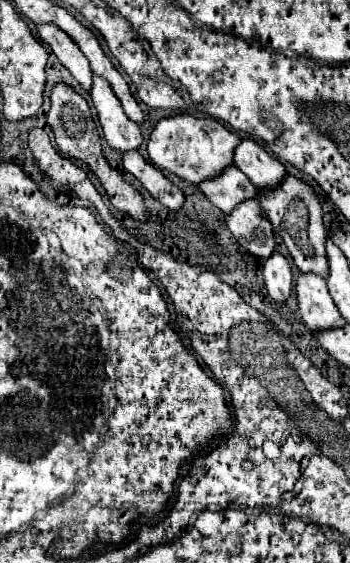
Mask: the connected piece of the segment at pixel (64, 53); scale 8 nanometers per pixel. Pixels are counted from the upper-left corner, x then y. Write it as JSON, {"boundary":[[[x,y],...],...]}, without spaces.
{"boundary":[[[53,24],[37,26],[37,32],[51,46],[53,54],[71,72],[71,76],[79,82],[79,86],[85,92],[89,92],[93,86],[93,74],[91,74],[89,62],[85,62],[85,56],[81,54],[79,46],[63,30],[57,30],[57,26],[53,26]]]}

